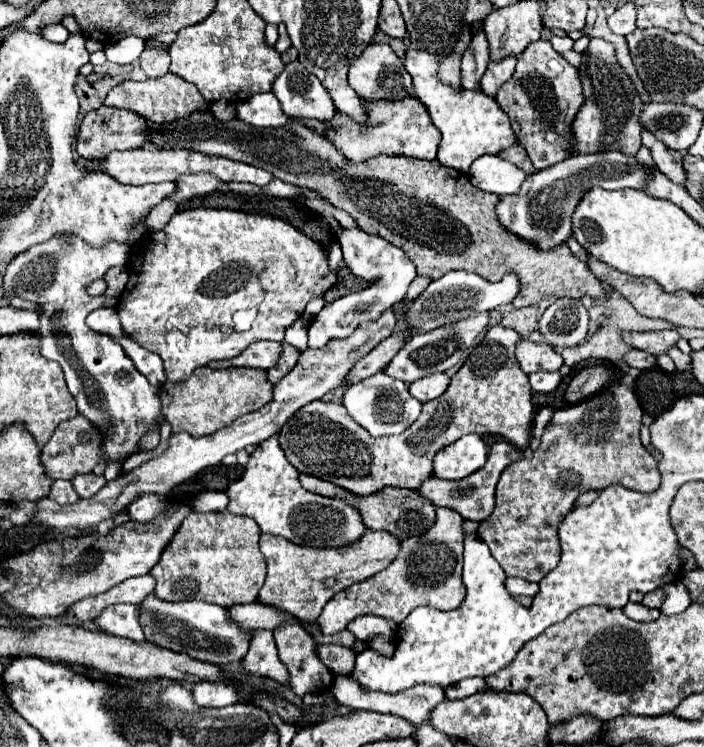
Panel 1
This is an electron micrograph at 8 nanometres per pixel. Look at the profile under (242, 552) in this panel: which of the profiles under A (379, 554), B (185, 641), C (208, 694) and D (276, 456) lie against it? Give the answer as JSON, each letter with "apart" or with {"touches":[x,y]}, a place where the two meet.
{"A":{"touches":[266,565]},"B":{"touches":[190,599]},"C":"apart","D":{"touches":[247,517]}}

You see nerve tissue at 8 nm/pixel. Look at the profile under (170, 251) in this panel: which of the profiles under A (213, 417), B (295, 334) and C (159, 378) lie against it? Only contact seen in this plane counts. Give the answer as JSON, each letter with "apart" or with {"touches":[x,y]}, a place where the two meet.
{"A":{"touches":[188,377]},"B":{"touches":[288,327]},"C":{"touches":[151,351]}}

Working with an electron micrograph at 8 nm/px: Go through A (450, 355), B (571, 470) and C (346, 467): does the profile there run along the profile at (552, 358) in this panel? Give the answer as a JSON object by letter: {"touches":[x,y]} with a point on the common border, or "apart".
{"A":"apart","B":"apart","C":{"touches":[517,359]}}

